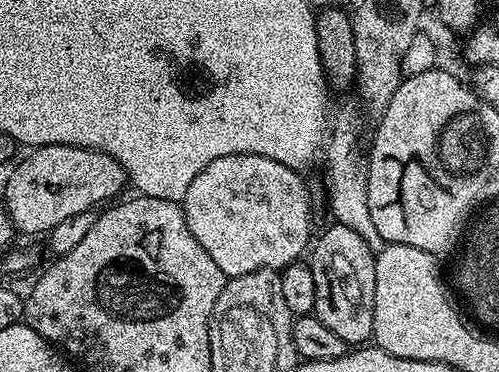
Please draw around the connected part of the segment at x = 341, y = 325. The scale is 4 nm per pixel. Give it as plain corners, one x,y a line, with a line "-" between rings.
329,223
324,233
315,237
310,248
310,263
314,274
315,316
342,342
350,346
364,346
372,340
374,326
374,282
376,281
376,252
367,244
368,240
355,232
350,224

